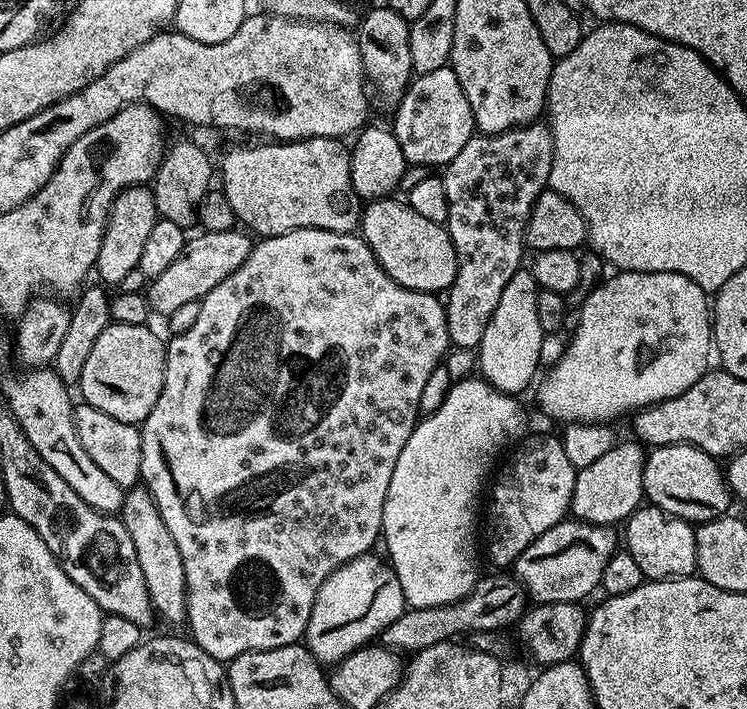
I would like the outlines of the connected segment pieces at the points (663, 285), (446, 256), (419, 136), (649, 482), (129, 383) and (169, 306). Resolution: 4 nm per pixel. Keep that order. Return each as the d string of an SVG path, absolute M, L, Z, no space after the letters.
M617 271L616 276L605 279L595 285L589 295L585 298L583 304L579 306L580 325L576 328L576 333L571 333L568 344L565 346L565 352L543 373L542 379L539 381L540 389L536 392L536 400L540 403L540 408L552 420L565 420L565 425L592 424L607 425L610 420L616 420L619 416L635 414L643 409L650 408L654 404L660 404L663 400L674 398L678 394L682 394L686 390L690 390L690 386L694 386L694 382L698 382L698 378L702 378L704 373L709 371L708 355L711 357L714 352L714 341L712 339L712 317L710 315L710 296L709 293L702 290L702 286L698 286L690 278L686 278L677 272L622 272Z
M403 199L373 200L363 209L359 231L385 270L400 284L419 292L443 293L458 270L454 242L447 227L417 214Z
M450 66L416 76L405 90L394 119L390 130L398 138L398 146L402 146L402 154L409 164L446 166L458 158L462 146L477 131L470 98L466 98L466 90L462 90L462 82L458 82L458 74Z
M662 444L653 447L647 453L644 462L644 494L647 503L651 507L666 510L666 514L674 514L678 518L687 520L693 526L705 524L725 515L729 511L730 489L721 465L719 468L716 464L719 464L717 457L706 454L701 448L695 448L693 444Z
M109 323L108 328L106 330L102 330L102 334L98 334L98 342L94 342L94 350L90 350L90 358L86 358L86 366L82 369L82 378L80 379L80 383L78 385L78 391L81 392L83 403L89 404L90 406L94 406L98 410L102 410L102 414L110 414L110 418L118 418L118 422L126 422L127 424L135 424L137 426L143 425L144 419L150 414L150 410L154 410L154 402L158 402L158 398L162 394L162 386L164 385L164 371L166 370L166 358L164 357L166 351L165 341L162 339L159 340L158 337L155 336L154 333L151 332L151 327L142 325L142 324L114 324Z
M240 230L231 232L201 231L199 235L193 240L191 237L185 243L184 255L175 260L167 270L162 270L162 274L151 277L150 283L147 285L147 305L155 315L157 312L160 318L174 314L174 310L179 310L186 302L203 300L206 294L210 294L210 290L214 290L214 286L218 286L218 282L222 278L226 278L246 259L253 246L253 241Z

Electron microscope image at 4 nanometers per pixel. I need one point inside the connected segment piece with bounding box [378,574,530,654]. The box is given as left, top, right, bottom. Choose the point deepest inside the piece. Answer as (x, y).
(491, 604)

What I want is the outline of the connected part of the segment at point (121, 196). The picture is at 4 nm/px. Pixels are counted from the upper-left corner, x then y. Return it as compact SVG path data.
M127 186L116 193L112 208L104 222L102 244L94 265L95 275L100 275L105 280L105 285L118 286L130 270L140 267L144 243L150 235L150 230L154 230L157 219L151 187Z

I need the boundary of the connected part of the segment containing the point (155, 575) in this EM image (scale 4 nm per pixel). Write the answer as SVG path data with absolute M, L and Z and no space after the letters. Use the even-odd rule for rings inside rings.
M132 486L124 493L118 513L118 519L126 526L126 534L130 534L130 542L134 542L134 554L138 566L142 566L142 576L146 578L148 594L157 609L164 611L172 624L183 625L186 620L188 603L184 593L184 571L182 556L178 554L178 546L174 546L174 538L170 530L166 530L166 522L158 514L158 506L148 489L143 486Z

